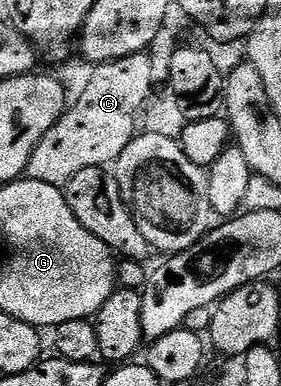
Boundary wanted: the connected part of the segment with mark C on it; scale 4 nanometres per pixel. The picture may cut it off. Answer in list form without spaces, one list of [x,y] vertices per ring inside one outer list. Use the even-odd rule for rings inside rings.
[[[144,52],[98,63],[88,76],[87,87],[80,92],[79,99],[68,105],[67,111],[35,149],[26,177],[41,180],[41,184],[66,188],[77,172],[98,166],[107,168],[118,162],[121,152],[135,139],[141,115],[155,90],[155,66],[151,56]]]

